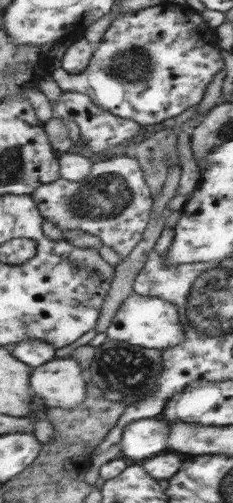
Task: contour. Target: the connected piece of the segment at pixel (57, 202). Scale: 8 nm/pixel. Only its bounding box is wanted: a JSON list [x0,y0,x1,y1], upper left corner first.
[33,156,154,257]

